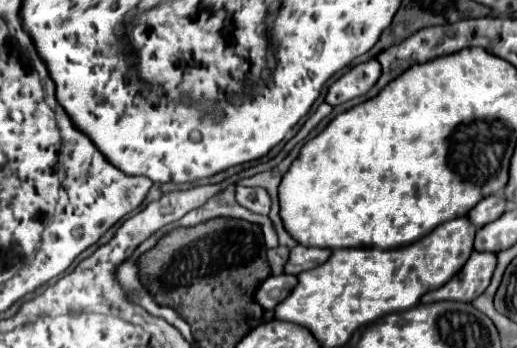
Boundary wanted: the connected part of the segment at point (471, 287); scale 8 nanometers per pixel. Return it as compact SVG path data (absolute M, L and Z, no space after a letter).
M474 251L468 263L442 287L428 291L420 301L434 303L440 299L450 301L474 301L478 295L486 291L490 285L490 277L496 269L496 255L494 253L478 253Z

